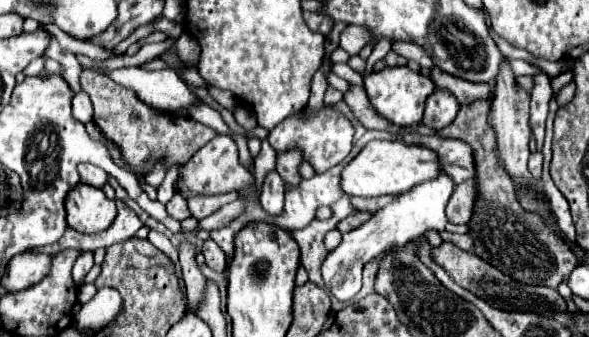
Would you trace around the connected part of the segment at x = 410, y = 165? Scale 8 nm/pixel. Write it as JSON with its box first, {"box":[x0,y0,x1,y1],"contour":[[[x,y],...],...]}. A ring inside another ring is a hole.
{"box":[341,140,441,198],"contour":[[[373,140],[343,168],[341,186],[345,194],[363,198],[403,194],[421,182],[437,178],[439,174],[441,170],[435,150],[427,150],[425,146],[407,146],[403,140]]]}

